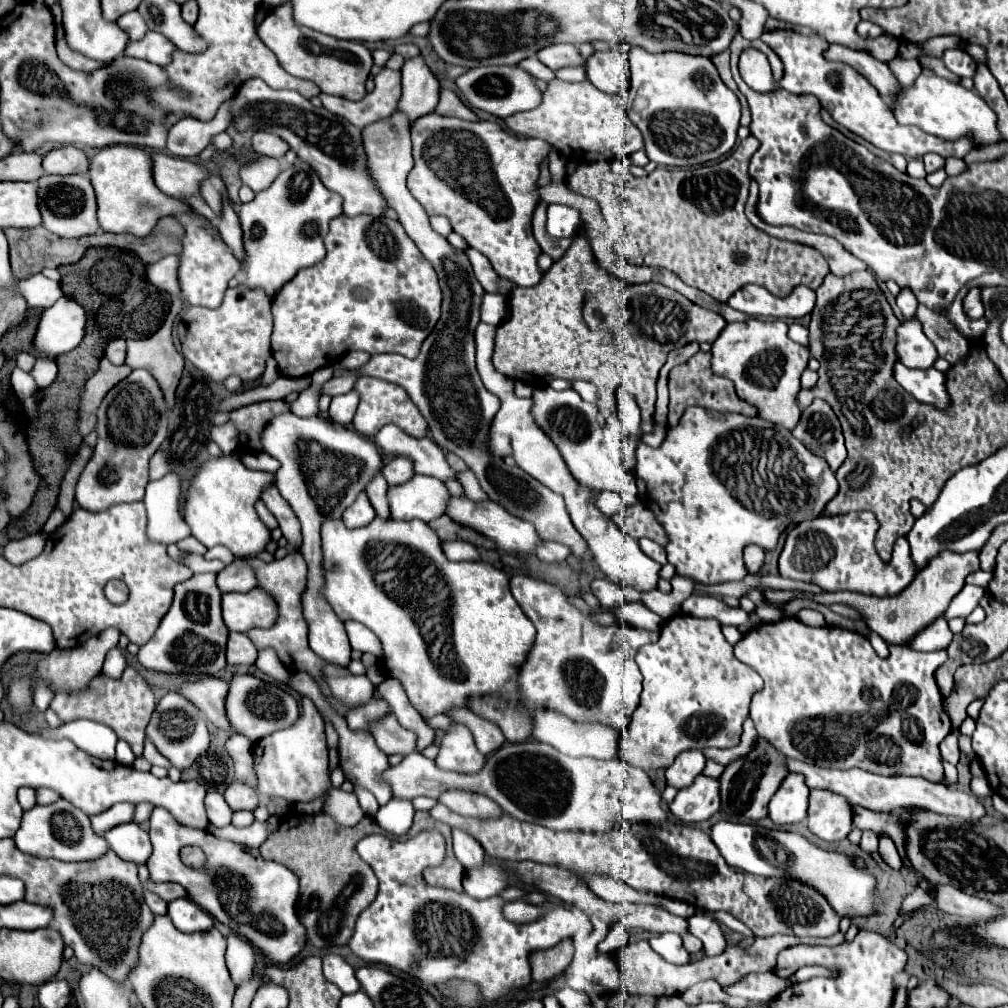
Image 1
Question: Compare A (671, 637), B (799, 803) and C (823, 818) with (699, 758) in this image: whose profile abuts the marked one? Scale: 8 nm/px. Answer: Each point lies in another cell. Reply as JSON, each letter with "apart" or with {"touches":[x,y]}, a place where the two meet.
{"A":{"touches":[682,751]},"B":"apart","C":"apart"}

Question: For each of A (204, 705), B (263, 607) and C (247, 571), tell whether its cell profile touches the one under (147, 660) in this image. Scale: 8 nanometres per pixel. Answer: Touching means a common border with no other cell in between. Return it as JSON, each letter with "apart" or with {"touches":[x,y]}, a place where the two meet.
{"A":{"touches":[205,674]},"B":{"touches":[221,614]},"C":{"touches":[217,585]}}

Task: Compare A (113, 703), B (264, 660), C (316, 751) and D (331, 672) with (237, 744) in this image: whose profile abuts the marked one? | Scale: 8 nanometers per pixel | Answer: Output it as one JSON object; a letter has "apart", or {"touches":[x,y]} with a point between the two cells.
{"A":"apart","B":"apart","C":{"touches":[253,765]},"D":"apart"}

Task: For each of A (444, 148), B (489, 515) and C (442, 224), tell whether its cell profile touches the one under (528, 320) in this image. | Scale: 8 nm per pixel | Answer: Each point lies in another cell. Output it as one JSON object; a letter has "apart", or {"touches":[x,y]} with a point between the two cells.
{"A":{"touches":[533,285]},"B":"apart","C":"apart"}

